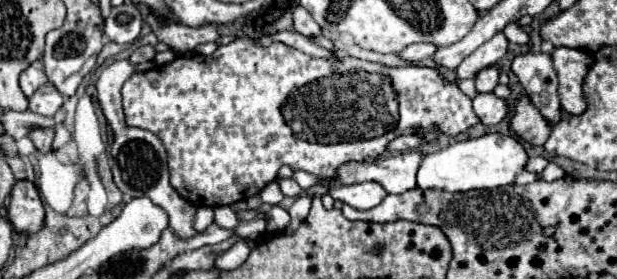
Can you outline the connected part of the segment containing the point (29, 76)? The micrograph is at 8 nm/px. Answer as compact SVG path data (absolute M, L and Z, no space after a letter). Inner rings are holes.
M31 65L31 67L27 67L27 69L21 73L21 77L19 77L21 91L23 91L27 97L31 97L31 95L33 95L33 91L35 91L37 87L45 85L45 83L47 83L45 73L43 73L43 71L39 71L39 69L35 69L33 65Z

